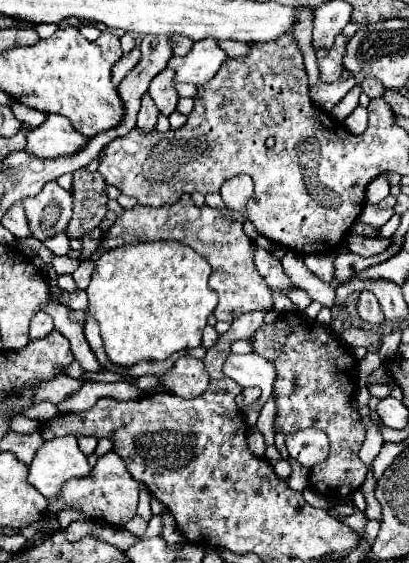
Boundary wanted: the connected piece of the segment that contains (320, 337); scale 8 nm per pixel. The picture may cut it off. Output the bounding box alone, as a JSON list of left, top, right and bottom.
[253,312,367,498]

